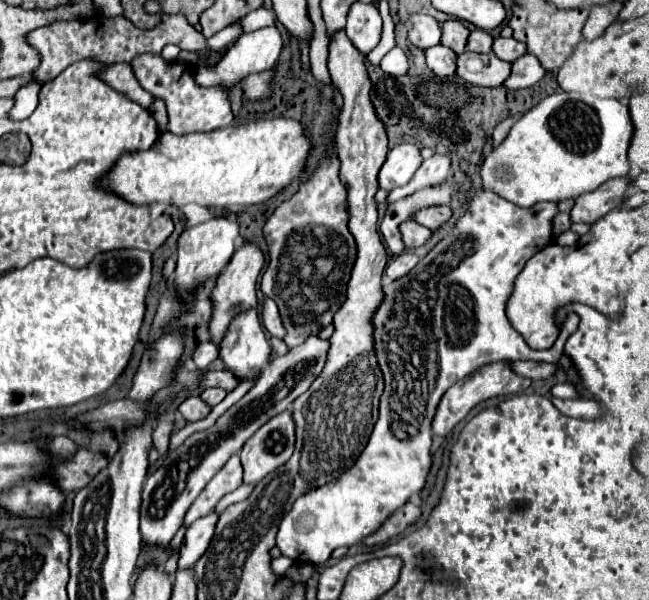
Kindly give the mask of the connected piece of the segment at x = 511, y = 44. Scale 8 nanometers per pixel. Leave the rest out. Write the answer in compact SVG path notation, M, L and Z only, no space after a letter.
M496 37L492 43L492 51L496 53L496 57L504 59L504 61L516 61L518 57L522 57L526 53L526 45L516 41L516 39L504 39L504 37Z

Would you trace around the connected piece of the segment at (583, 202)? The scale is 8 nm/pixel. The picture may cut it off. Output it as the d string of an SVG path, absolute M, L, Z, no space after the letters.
M624 175L620 179L610 179L608 183L602 183L592 193L580 195L576 199L574 209L570 211L572 221L574 223L582 221L582 223L592 225L594 221L608 215L612 209L618 209L626 199L626 191L628 191L630 183L632 183L632 179L628 175Z

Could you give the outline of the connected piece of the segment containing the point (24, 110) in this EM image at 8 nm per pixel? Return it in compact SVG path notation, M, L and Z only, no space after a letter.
M28 81L24 87L20 87L14 95L16 105L10 111L12 119L26 119L34 113L34 109L38 107L38 95L40 95L40 83L36 81Z

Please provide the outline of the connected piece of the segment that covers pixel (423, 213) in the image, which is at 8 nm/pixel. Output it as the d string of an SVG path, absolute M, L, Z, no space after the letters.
M436 205L436 207L428 207L428 209L420 209L416 211L416 215L412 217L416 223L428 227L428 229L438 229L442 223L446 223L450 219L452 211L450 207L442 207L442 205Z

